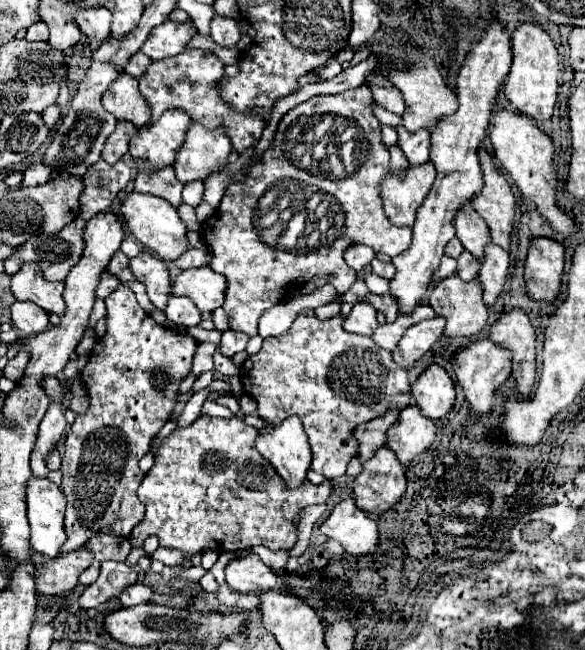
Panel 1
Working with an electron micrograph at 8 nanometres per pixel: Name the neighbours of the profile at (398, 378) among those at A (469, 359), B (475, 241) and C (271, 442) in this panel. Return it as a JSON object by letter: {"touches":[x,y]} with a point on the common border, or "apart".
{"A":"apart","B":"apart","C":{"touches":[304,431]}}

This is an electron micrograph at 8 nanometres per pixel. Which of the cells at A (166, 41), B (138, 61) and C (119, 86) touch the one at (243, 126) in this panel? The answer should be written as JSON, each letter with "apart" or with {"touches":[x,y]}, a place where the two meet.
{"A":{"touches":[170,56]},"B":{"touches":[145,69]},"C":{"touches":[145,100]}}

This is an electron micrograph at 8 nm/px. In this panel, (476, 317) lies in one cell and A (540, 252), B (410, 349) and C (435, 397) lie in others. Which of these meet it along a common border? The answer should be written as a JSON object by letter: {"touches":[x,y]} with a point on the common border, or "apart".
{"A":"apart","B":{"touches":[444,324]},"C":"apart"}

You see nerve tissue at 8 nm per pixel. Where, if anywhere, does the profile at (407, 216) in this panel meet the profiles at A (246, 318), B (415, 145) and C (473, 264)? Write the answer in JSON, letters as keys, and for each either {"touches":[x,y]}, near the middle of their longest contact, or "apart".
{"A":{"touches":[383,207]},"B":{"touches":[419,163]},"C":"apart"}

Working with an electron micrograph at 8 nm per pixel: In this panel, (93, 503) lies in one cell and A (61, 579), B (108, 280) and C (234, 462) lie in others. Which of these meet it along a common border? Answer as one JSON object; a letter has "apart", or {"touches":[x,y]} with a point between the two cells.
{"A":{"touches":[72,550]},"B":{"touches":[111,291]},"C":{"touches":[142,505]}}

